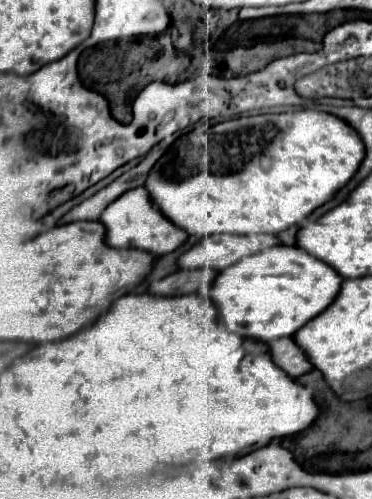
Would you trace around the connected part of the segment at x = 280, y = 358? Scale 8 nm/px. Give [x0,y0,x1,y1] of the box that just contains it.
[269,338,313,378]

